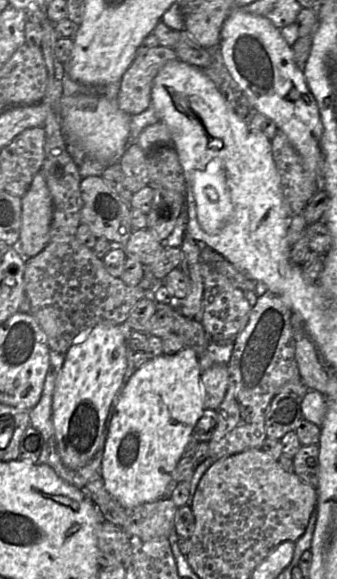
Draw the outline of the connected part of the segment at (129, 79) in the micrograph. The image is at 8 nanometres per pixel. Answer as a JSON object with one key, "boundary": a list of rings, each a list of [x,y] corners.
{"boundary":[[[158,46],[152,48],[144,55],[136,56],[131,66],[123,75],[117,95],[119,108],[130,116],[138,115],[151,105],[151,86],[159,70],[169,61],[177,59],[173,48]]]}

